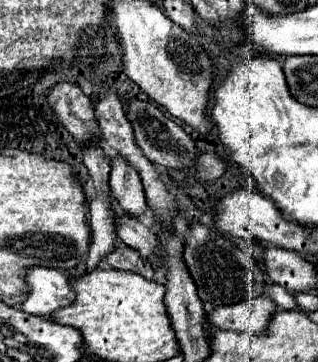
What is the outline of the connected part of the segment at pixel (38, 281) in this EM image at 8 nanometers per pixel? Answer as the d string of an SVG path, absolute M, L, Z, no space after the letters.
M32 267L26 275L26 283L30 289L28 297L22 305L16 305L24 313L50 317L52 313L74 301L74 289L70 287L70 277L66 277L62 271Z

